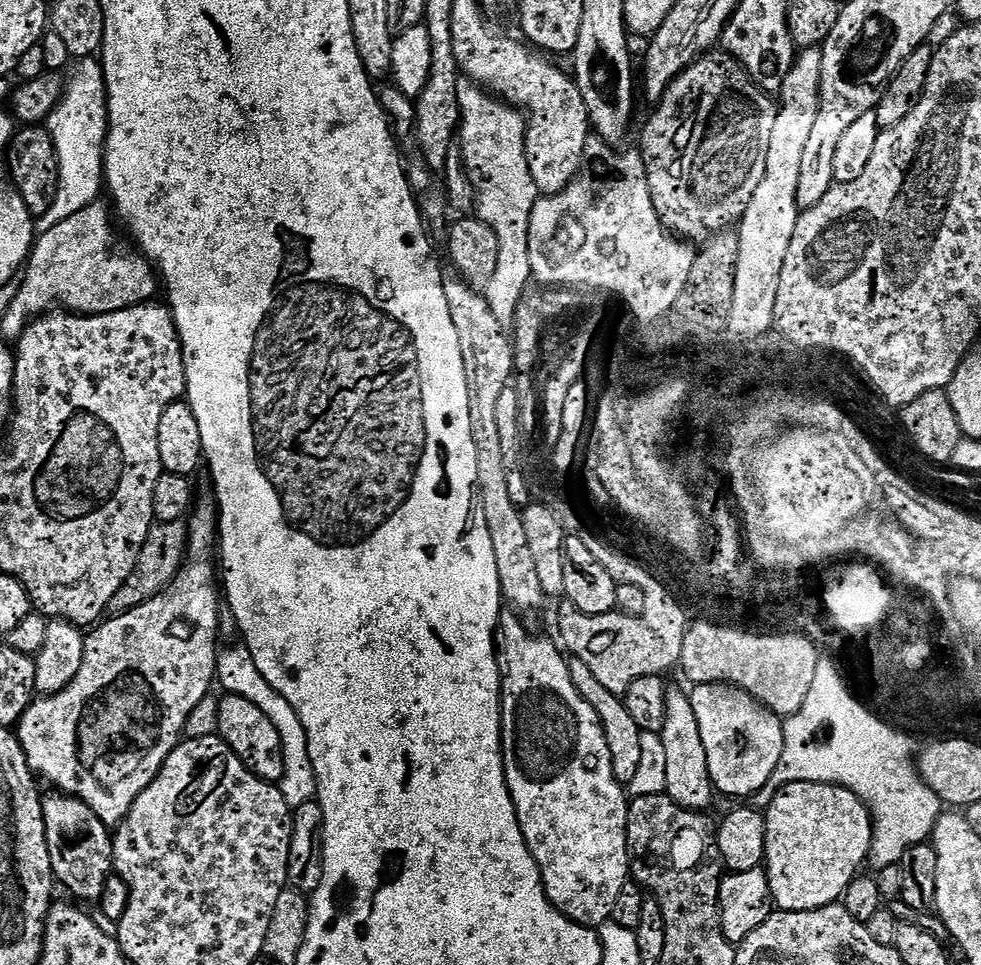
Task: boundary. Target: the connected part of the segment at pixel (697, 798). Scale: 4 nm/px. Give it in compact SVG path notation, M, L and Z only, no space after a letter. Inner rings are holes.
M669 687L664 697L664 725L658 734L662 750L666 750L666 786L664 792L678 806L693 810L708 810L714 797L710 766L706 762L706 746L702 746L702 734L698 730L698 718L694 718L694 706L689 693Z

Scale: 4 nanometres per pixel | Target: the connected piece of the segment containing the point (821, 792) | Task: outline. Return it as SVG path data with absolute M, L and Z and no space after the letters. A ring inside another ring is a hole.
M794 782L781 788L764 812L764 864L772 903L781 912L818 910L843 897L872 853L872 816L850 790L838 784Z

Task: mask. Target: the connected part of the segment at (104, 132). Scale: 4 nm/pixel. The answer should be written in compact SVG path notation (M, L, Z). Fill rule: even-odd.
M99 59L76 60L76 73L67 81L63 97L46 121L56 147L60 167L58 194L54 206L39 217L41 229L53 228L86 206L97 203L104 184L104 143L108 137L108 91L104 85L104 66Z

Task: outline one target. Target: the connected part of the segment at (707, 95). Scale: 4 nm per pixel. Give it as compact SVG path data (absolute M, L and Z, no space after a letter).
M709 50L690 67L673 80L672 85L664 91L664 97L655 105L656 113L648 120L648 125L644 128L644 134L640 138L638 150L644 157L646 174L650 182L650 192L654 198L654 208L658 210L658 216L665 228L673 237L685 242L707 241L709 238L729 231L733 226L739 225L741 218L746 214L746 206L754 198L754 190L758 190L758 185L762 183L762 178L766 174L766 156L770 150L770 138L774 134L774 124L778 104L769 93L762 91L753 80L748 79L747 70L737 62L733 56L728 55L723 50Z

